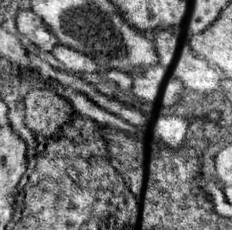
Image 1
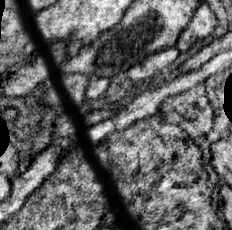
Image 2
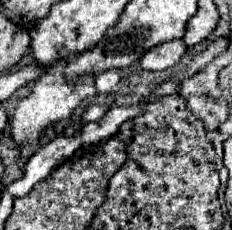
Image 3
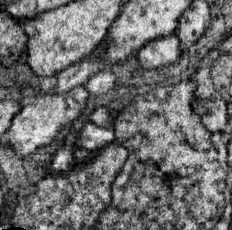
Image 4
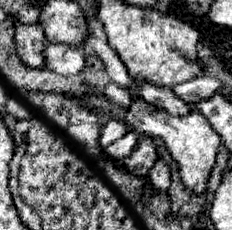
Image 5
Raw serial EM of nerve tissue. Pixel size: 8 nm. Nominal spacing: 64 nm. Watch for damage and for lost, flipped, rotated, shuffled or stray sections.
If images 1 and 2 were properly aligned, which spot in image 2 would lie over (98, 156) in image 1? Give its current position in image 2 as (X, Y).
(123, 164)

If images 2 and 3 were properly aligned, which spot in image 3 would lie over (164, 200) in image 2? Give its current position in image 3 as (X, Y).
(184, 188)

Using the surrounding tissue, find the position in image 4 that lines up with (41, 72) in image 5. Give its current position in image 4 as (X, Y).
(173, 59)

